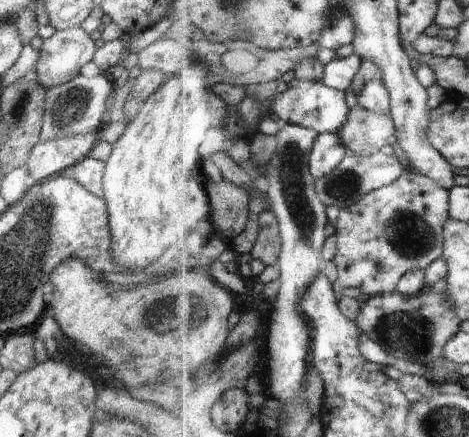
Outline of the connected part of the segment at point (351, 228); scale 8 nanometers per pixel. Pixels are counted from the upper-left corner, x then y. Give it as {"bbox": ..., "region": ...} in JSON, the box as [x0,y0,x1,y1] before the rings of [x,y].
{"bbox":[334,169,451,296],"region":[[[408,169],[406,173],[394,184],[381,187],[369,193],[364,199],[352,209],[344,209],[340,213],[338,221],[338,231],[335,233],[337,238],[338,252],[334,258],[339,265],[340,279],[339,282],[344,288],[358,288],[369,296],[383,296],[384,294],[394,294],[399,288],[400,280],[411,272],[413,269],[428,269],[436,259],[445,255],[445,229],[451,217],[451,189],[444,187],[441,183],[435,182],[432,178],[426,177],[414,169]]]}

